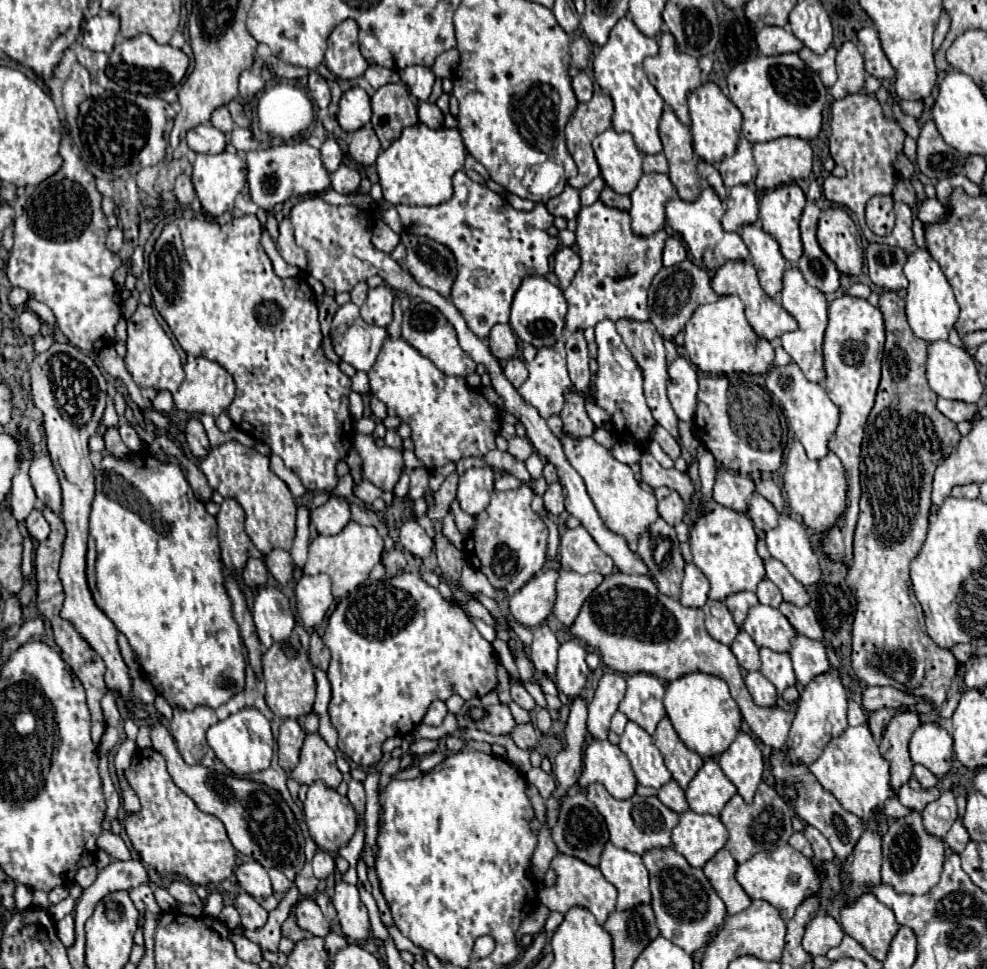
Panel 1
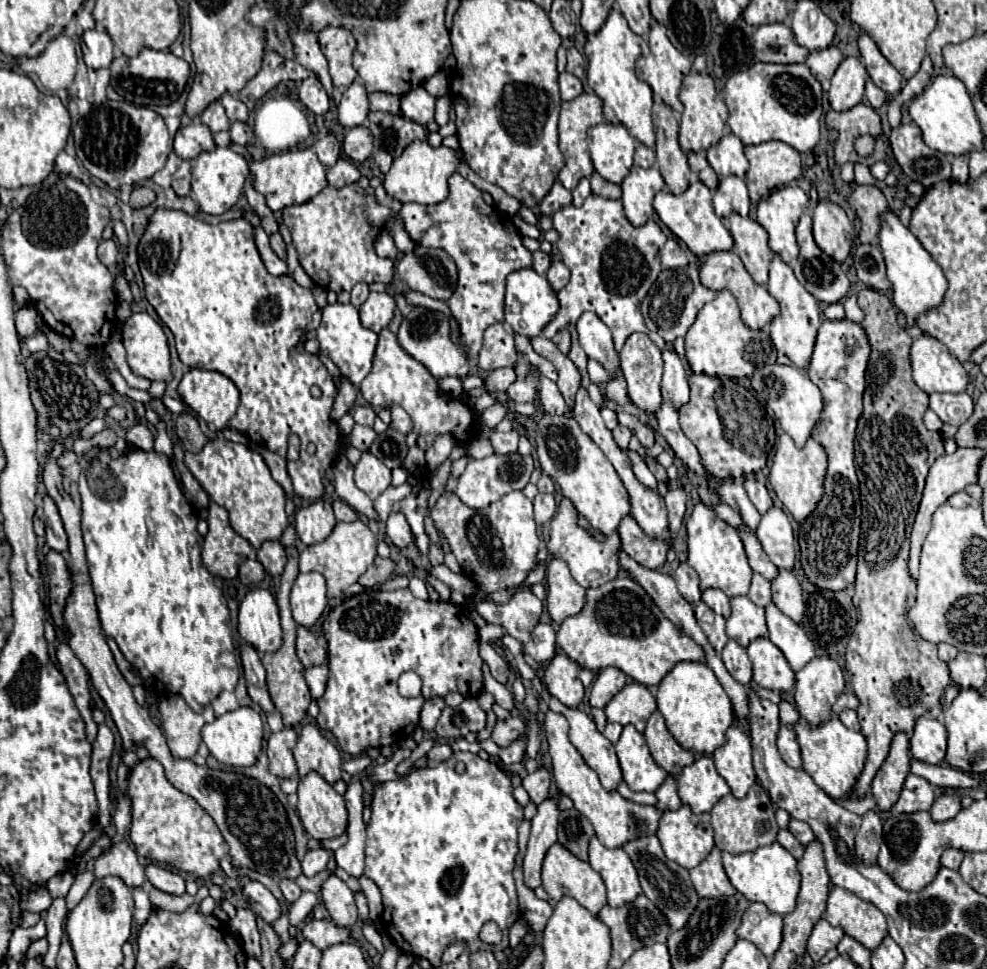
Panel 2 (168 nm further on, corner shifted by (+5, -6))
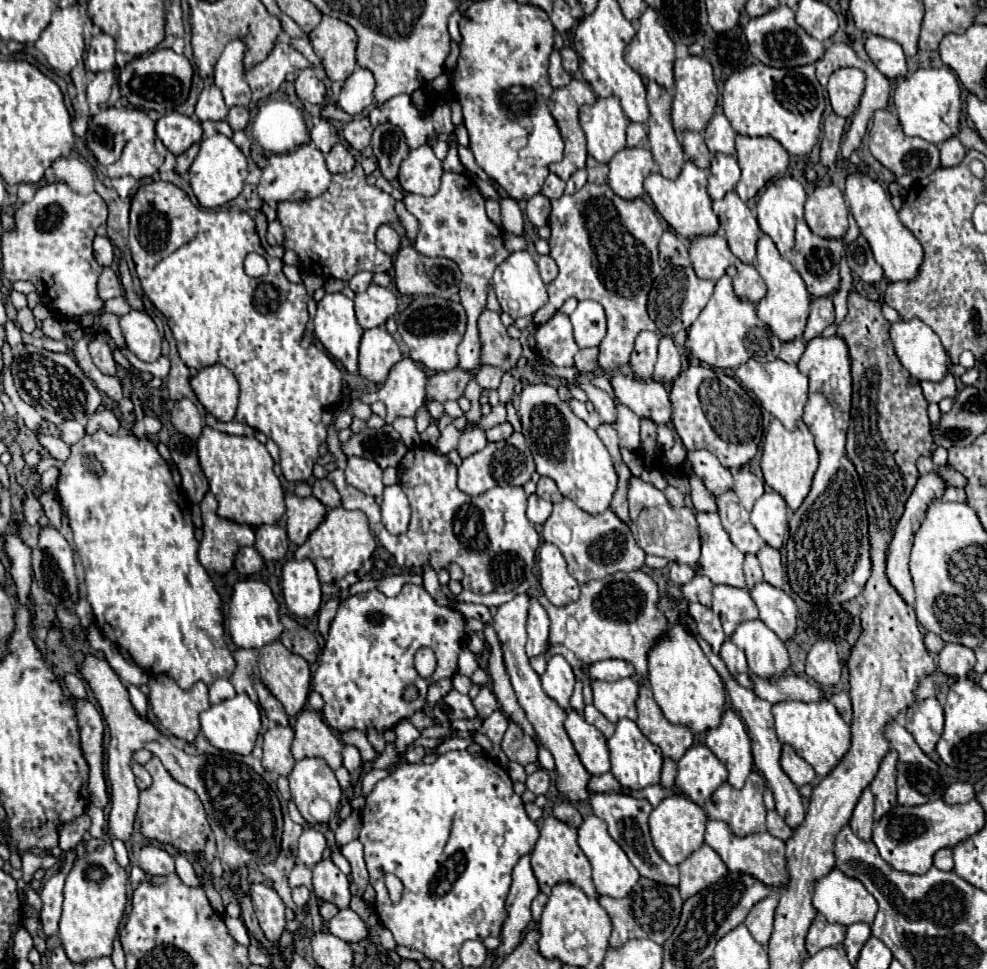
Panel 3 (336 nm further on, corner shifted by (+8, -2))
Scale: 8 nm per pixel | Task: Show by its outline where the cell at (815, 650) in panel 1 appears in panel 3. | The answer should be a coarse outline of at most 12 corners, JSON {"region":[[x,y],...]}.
{"region":[[766,581],[748,589],[766,627],[794,637],[794,601]]}

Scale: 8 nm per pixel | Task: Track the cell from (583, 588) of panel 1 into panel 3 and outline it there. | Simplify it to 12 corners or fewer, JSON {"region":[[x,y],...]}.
{"region":[[542,543],[540,585],[556,607],[574,603],[580,585],[560,551]]}

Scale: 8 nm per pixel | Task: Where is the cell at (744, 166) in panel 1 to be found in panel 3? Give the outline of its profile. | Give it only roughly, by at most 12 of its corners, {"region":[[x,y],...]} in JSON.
{"region":[[714,113],[704,139],[712,153],[734,155],[734,129]]}

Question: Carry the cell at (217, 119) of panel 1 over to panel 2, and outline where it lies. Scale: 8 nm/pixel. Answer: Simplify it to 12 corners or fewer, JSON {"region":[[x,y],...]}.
{"region":[[219,101],[211,103],[201,121],[213,131],[227,131],[231,121]]}

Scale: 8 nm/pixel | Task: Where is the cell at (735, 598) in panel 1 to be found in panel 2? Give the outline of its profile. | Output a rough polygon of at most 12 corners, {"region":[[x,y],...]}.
{"region":[[719,589],[703,591],[703,599],[715,613],[731,615],[731,599]]}

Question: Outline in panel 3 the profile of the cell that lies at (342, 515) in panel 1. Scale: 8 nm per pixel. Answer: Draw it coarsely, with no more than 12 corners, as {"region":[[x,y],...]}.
{"region":[[284,497],[286,531],[302,545],[324,521],[326,507],[312,497]]}

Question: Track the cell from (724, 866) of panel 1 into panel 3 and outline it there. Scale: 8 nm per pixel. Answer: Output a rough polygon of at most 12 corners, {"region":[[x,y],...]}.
{"region":[[708,845],[678,865],[682,899],[728,871]]}

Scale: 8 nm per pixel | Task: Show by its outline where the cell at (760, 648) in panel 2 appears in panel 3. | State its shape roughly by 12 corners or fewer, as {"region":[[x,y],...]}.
{"region":[[760,619],[740,623],[730,641],[758,677],[790,667],[784,643]]}

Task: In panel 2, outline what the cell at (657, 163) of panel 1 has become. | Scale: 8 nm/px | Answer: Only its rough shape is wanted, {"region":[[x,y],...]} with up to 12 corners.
{"region":[[639,145],[635,149],[635,165],[643,169],[655,165],[655,151]]}

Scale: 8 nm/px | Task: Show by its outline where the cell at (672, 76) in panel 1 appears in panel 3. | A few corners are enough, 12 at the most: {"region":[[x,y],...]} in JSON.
{"region":[[646,7],[626,63],[674,91],[674,43]]}

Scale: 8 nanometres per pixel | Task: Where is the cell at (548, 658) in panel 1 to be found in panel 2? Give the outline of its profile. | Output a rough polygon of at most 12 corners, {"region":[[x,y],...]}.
{"region":[[539,623],[523,645],[543,669],[555,657],[555,631]]}

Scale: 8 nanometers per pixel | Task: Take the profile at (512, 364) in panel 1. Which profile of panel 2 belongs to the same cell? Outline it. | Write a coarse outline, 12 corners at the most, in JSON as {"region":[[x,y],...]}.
{"region":[[513,367],[487,375],[487,391],[507,391],[515,383]]}

